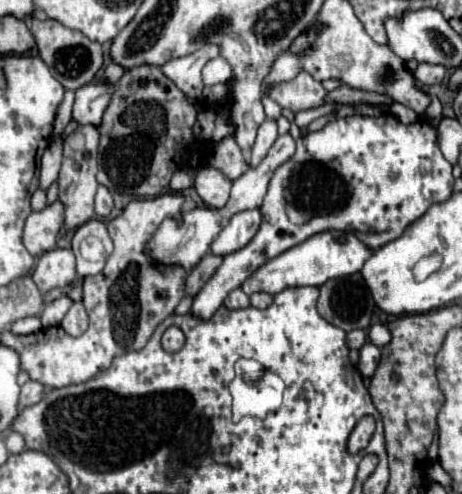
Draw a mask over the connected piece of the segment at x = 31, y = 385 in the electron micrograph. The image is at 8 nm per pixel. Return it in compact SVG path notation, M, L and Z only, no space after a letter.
M28 381L24 387L22 387L22 393L20 393L20 401L18 401L18 409L24 409L28 405L34 405L42 399L44 395L44 385L38 383L38 381Z

